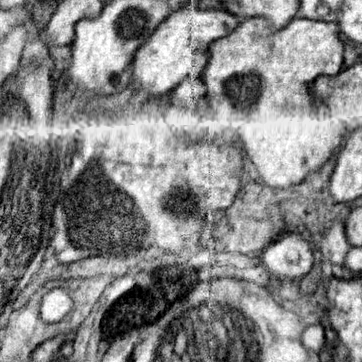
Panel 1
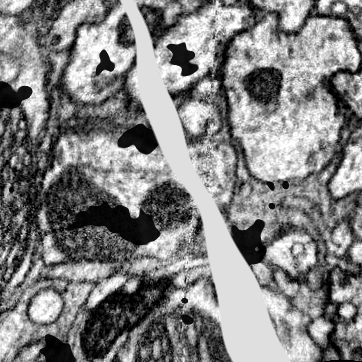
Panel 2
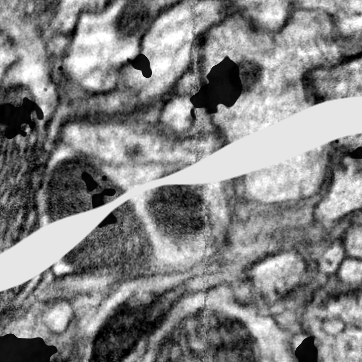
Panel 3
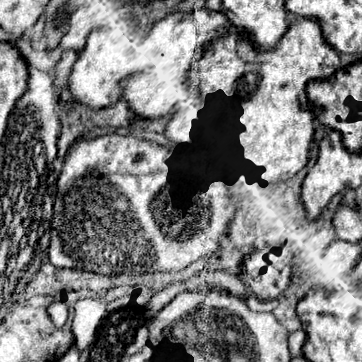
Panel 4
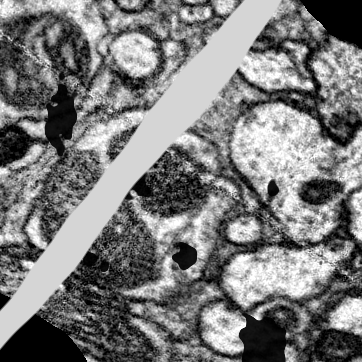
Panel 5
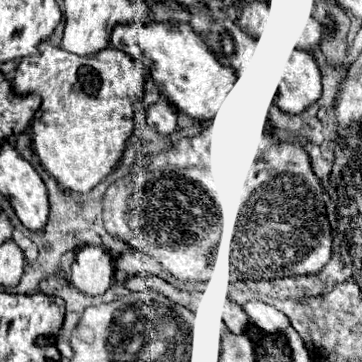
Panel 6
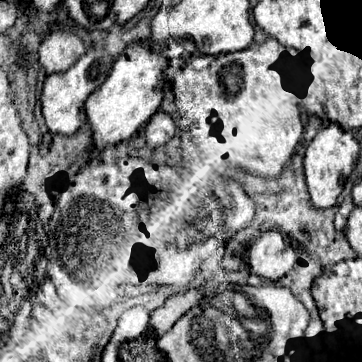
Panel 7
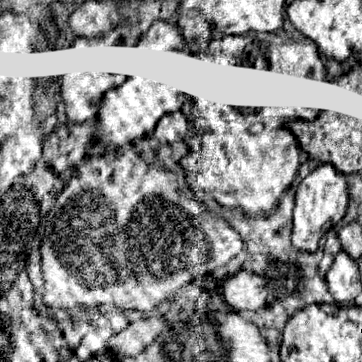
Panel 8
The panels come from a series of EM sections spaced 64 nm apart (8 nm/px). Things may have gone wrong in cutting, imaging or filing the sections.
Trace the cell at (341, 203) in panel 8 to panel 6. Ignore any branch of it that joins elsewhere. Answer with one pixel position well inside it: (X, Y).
(11, 176)

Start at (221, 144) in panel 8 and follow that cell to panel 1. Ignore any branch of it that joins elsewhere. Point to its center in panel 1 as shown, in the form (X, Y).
(260, 82)

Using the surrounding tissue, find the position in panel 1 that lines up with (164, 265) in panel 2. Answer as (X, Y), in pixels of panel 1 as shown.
(183, 261)

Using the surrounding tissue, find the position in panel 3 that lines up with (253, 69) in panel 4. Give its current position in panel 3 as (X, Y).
(250, 59)

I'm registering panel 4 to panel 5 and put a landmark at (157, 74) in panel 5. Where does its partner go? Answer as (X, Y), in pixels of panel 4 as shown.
(260, 246)

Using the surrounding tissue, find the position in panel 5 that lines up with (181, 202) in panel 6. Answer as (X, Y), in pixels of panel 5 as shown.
(163, 192)

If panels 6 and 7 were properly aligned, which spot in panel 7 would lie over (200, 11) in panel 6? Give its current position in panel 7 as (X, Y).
(116, 27)

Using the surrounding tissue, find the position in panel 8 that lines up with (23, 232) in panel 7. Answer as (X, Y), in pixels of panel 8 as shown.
(22, 212)

